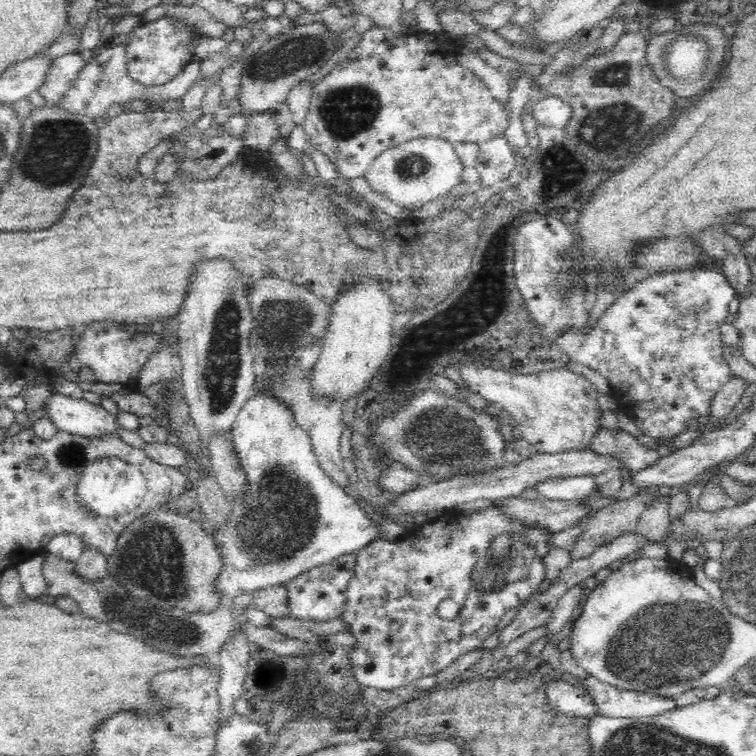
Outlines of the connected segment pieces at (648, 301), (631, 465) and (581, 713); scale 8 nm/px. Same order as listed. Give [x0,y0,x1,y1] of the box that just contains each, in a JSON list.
[[570,269,736,439],[590,428,662,472],[546,679,600,718]]

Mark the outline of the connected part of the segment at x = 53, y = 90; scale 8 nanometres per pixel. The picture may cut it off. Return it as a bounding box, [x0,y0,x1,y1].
[38,52,87,107]

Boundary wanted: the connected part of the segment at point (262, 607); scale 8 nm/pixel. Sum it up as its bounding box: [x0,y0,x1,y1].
[253,583,292,618]

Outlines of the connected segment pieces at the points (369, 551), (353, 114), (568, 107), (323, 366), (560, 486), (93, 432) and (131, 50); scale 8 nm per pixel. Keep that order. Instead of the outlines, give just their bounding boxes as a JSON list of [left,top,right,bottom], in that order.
[[340,504,554,691],[302,24,510,178],[531,94,574,130],[309,278,396,402],[533,475,599,502],[44,393,122,438],[124,16,203,88]]

